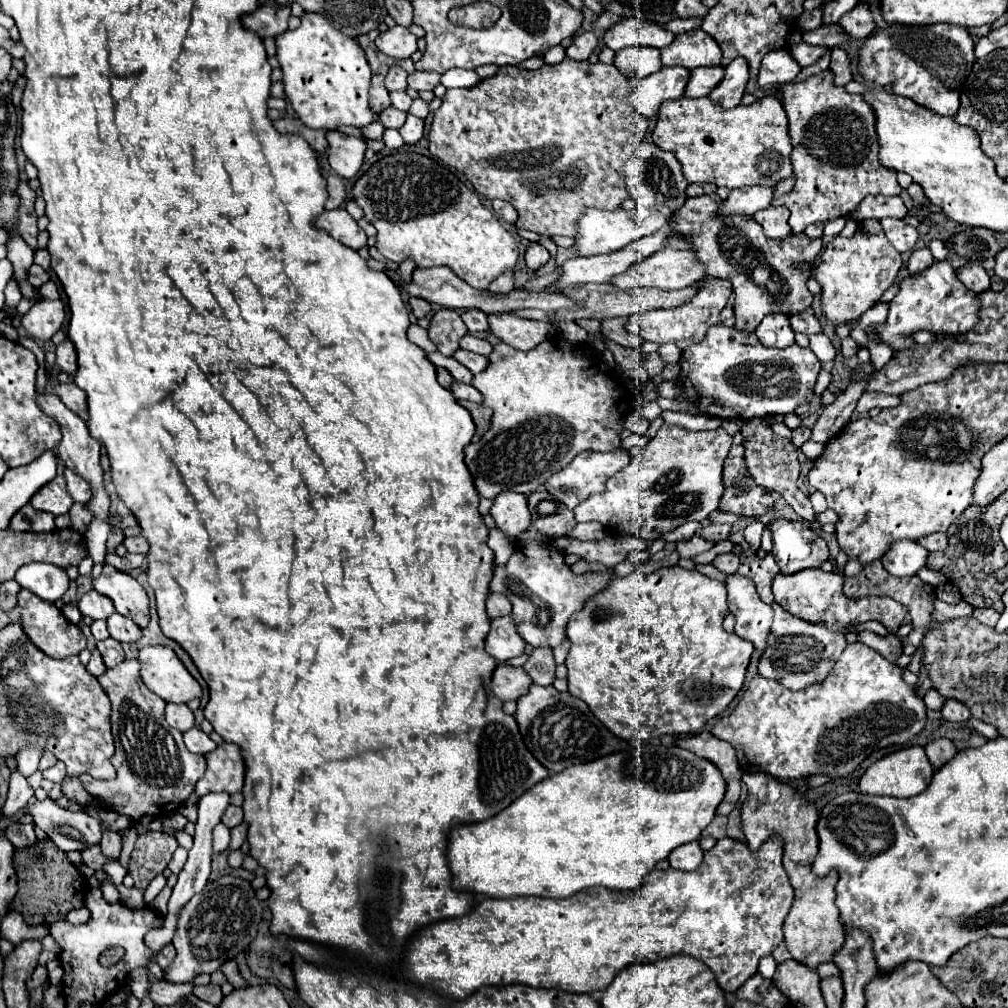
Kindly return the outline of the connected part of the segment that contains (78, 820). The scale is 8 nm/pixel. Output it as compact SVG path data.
M35 796L25 804L25 814L33 818L33 824L41 828L61 850L81 850L101 842L99 820L85 812L71 812L51 798L37 800Z

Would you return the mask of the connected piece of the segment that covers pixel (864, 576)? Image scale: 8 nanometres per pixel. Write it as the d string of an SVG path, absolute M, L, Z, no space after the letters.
M879 560L871 562L869 566L863 566L863 570L857 576L845 576L843 574L843 590L847 596L855 598L855 596L889 596L901 604L905 604L909 608L911 620L915 628L927 626L931 622L931 612L933 612L933 600L935 600L935 588L929 584L923 584L921 578L917 576L907 576L907 578L897 578L885 572L883 564Z

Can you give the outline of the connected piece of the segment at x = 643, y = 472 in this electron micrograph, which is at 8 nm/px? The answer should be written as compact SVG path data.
M665 422L643 454L631 458L627 468L607 480L607 492L593 494L575 508L577 522L599 520L613 532L635 534L643 540L655 540L691 520L701 522L719 508L721 470L731 442L733 438L723 428L693 432Z

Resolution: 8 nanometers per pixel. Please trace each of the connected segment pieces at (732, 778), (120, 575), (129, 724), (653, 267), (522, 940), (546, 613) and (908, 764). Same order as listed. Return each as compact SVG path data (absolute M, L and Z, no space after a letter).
M703 730L685 740L679 738L679 740L675 740L675 744L679 748L687 748L687 750L695 752L697 756L709 758L719 770L723 770L723 778L727 782L727 792L725 792L723 802L717 808L717 814L727 816L737 806L739 792L741 792L741 768L737 764L735 750L727 742L715 738L709 730Z
M105 564L99 578L93 580L97 592L109 596L115 602L115 610L131 620L139 628L147 628L149 624L149 596L143 586L125 572L115 570L113 566Z
M123 660L97 680L111 700L111 726L117 746L111 764L117 770L117 778L97 780L83 774L79 776L83 787L91 796L103 800L109 810L125 814L133 822L143 816L165 818L167 812L177 812L207 770L205 756L189 752L183 744L183 734L165 722L165 702L139 682L137 660Z
M665 248L661 252L651 254L651 258L645 258L643 262L637 262L623 274L611 278L613 286L619 286L621 290L631 290L631 288L661 288L661 290L679 290L685 286L695 284L705 276L705 268L701 262L697 262L695 252L691 250L673 250Z
M771 834L755 852L749 850L747 842L725 836L705 852L697 870L651 870L639 890L621 892L621 896L607 888L587 888L559 900L535 896L487 898L463 918L441 920L419 930L407 946L407 958L403 962L405 976L457 1000L489 984L527 984L533 988L543 984L543 988L591 994L605 990L615 974L629 964L687 954L705 964L711 962L711 972L721 990L735 994L735 990L757 972L759 958L771 954L783 942L781 926L793 904L793 888L781 866L781 856L783 838L777 834Z
M519 544L515 554L509 558L507 566L495 566L495 574L491 580L491 592L505 594L513 604L513 620L517 624L517 632L525 642L533 648L555 648L563 644L567 638L567 622L569 616L583 608L583 602L595 596L605 582L609 582L614 574L606 572L586 572L575 574L565 564L563 554L555 550L551 544Z
M911 746L911 748L901 748L893 754L883 756L881 760L873 762L865 774L859 780L859 790L863 794L871 796L893 796L893 798L911 798L927 790L935 774L935 768L925 756L925 750L921 746Z

